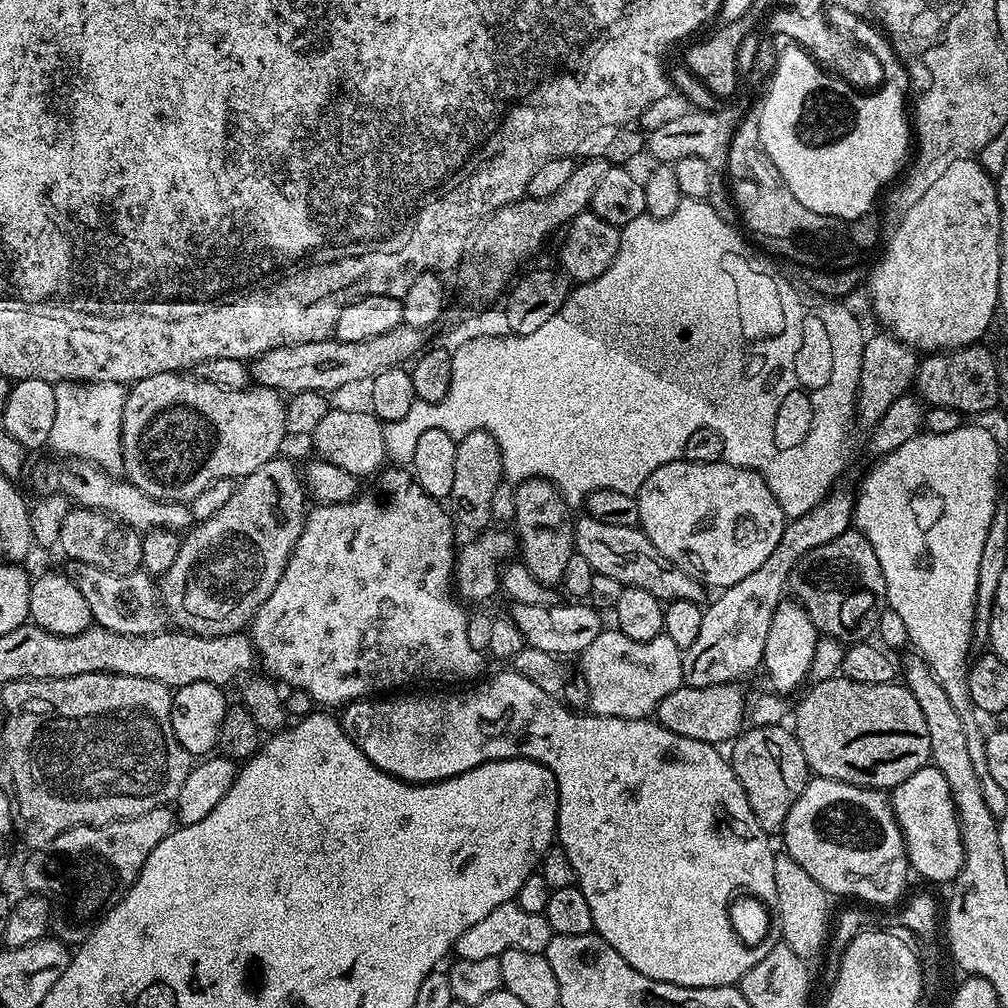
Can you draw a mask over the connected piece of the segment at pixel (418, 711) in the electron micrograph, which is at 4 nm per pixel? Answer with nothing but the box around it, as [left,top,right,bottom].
[338,670,781,988]

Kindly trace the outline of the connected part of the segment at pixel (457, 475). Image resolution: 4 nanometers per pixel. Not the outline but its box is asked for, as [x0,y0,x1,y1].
[450,430,504,530]

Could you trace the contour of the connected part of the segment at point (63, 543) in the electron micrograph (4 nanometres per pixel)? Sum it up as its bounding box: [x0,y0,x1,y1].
[59,507,143,576]

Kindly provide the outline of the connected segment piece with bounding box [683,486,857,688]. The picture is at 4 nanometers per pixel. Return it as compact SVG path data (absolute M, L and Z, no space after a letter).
M833 487L831 492L825 494L824 501L806 514L791 517L785 523L782 538L778 538L778 546L774 546L774 554L770 554L770 558L766 558L766 562L762 562L754 574L746 574L742 582L723 589L717 595L720 597L704 608L698 638L694 646L683 653L684 684L687 687L735 684L763 665L766 634L770 634L770 622L774 618L774 610L785 595L792 567L811 548L822 546L853 527L857 493L853 489L851 492L848 488L840 487Z

